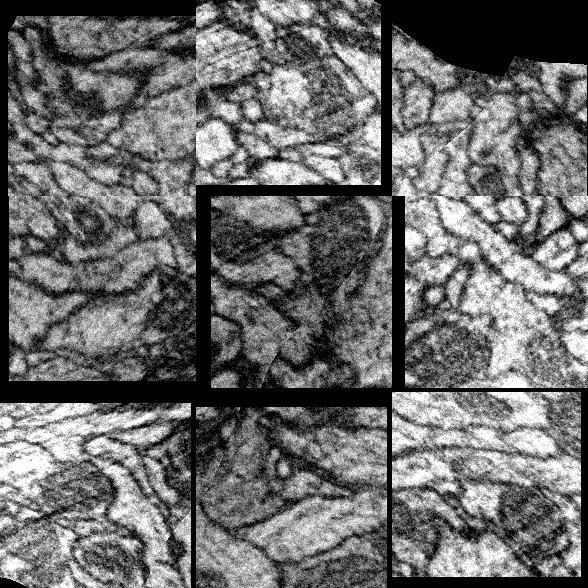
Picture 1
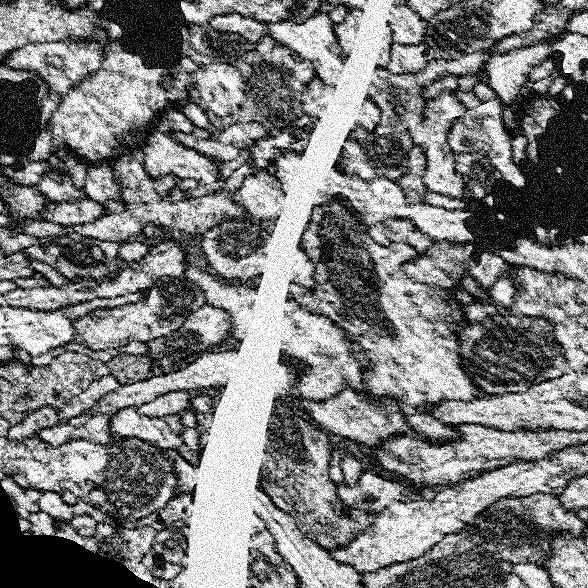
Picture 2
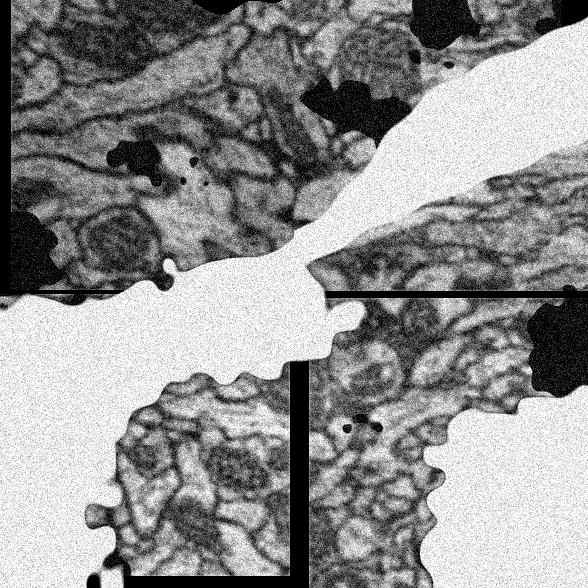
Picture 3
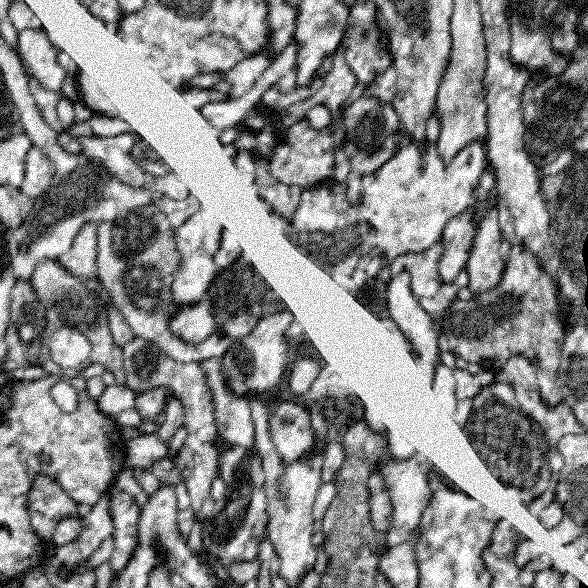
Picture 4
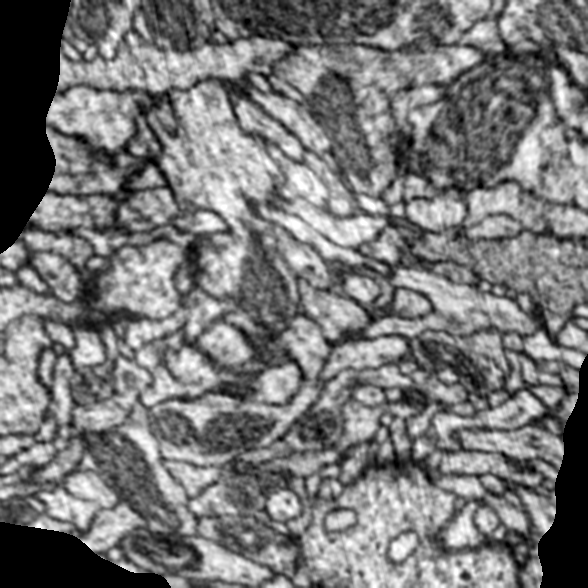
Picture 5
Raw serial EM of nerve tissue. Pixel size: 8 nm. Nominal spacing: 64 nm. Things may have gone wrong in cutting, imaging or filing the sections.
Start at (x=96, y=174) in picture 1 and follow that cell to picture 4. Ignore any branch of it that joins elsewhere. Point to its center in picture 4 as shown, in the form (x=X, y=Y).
(x=147, y=481)

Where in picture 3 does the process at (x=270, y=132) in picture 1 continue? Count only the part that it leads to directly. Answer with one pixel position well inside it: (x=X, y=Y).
(x=345, y=494)

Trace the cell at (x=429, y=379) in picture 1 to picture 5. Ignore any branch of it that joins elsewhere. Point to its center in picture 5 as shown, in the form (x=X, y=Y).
(x=147, y=210)

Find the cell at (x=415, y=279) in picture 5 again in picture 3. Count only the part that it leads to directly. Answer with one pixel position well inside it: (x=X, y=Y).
(x=574, y=247)

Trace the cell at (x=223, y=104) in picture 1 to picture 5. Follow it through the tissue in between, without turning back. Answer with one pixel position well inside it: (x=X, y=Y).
(x=328, y=490)

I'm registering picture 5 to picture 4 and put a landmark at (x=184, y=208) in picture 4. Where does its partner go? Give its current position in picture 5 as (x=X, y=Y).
(x=163, y=383)

